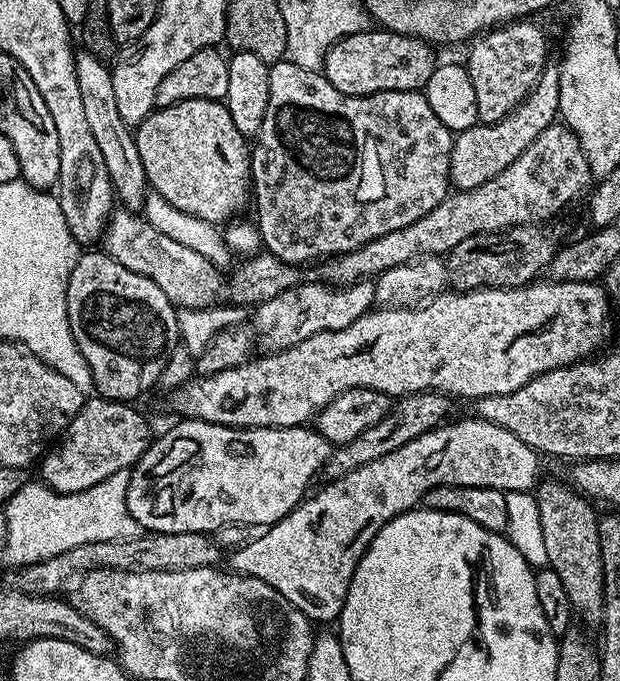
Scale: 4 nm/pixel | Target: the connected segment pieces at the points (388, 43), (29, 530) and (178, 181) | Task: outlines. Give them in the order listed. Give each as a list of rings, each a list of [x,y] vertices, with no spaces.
[[[369,30],[350,34],[339,40],[326,54],[322,71],[330,86],[342,90],[342,94],[369,96],[375,92],[415,92],[423,90],[430,82],[430,74],[434,74],[438,57],[432,52],[435,52],[433,45],[417,36],[403,36],[387,30]]]
[[[127,468],[110,474],[102,482],[81,492],[55,492],[43,482],[26,482],[3,505],[6,518],[6,546],[2,556],[9,569],[24,568],[66,554],[74,546],[111,540],[135,540],[141,535],[140,523],[130,514],[126,490],[130,490],[131,471]]]
[[[183,100],[165,108],[156,108],[143,122],[135,125],[134,135],[151,191],[178,206],[178,210],[186,210],[186,214],[194,214],[194,218],[220,226],[239,217],[247,204],[249,207],[252,186],[250,144],[238,126],[234,126],[227,103],[218,100]]]

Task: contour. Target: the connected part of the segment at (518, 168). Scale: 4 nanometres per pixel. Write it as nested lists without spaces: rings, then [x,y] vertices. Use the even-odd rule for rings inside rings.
[[[563,123],[551,124],[502,174],[490,178],[490,182],[465,192],[453,191],[430,214],[418,218],[418,222],[410,222],[402,230],[390,230],[390,234],[382,234],[382,238],[374,238],[353,252],[331,257],[324,268],[327,283],[343,286],[355,280],[375,278],[396,264],[419,260],[421,256],[447,254],[458,242],[483,232],[502,232],[519,224],[539,225],[544,222],[540,220],[558,215],[567,204],[574,203],[580,195],[583,197],[593,180],[579,138]]]

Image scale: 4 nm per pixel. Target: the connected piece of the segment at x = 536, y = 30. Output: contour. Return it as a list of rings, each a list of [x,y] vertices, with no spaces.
[[[528,18],[517,19],[483,33],[471,45],[473,48],[468,52],[466,67],[470,82],[474,82],[474,102],[478,102],[479,123],[496,124],[506,118],[527,100],[536,87],[546,67],[547,60],[544,59],[548,56],[548,40],[543,30],[532,23],[536,22]]]

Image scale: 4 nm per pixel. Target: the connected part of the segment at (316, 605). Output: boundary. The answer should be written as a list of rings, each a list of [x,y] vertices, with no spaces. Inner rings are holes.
[[[479,418],[471,419],[456,420],[453,424],[444,422],[439,427],[422,433],[420,437],[398,446],[390,454],[374,458],[374,462],[366,462],[358,466],[358,470],[350,470],[350,474],[325,483],[321,492],[313,491],[301,500],[298,507],[286,514],[286,518],[271,525],[262,538],[237,547],[231,553],[231,571],[240,576],[258,578],[274,586],[274,590],[278,590],[278,594],[289,600],[309,621],[335,621],[346,602],[354,570],[378,530],[382,530],[382,526],[386,526],[386,522],[390,522],[395,516],[417,507],[424,495],[434,490],[434,486],[482,486],[503,493],[532,492],[537,487],[541,479],[541,457],[536,449],[522,442],[518,434],[502,430],[502,426],[494,426],[492,422]]]

